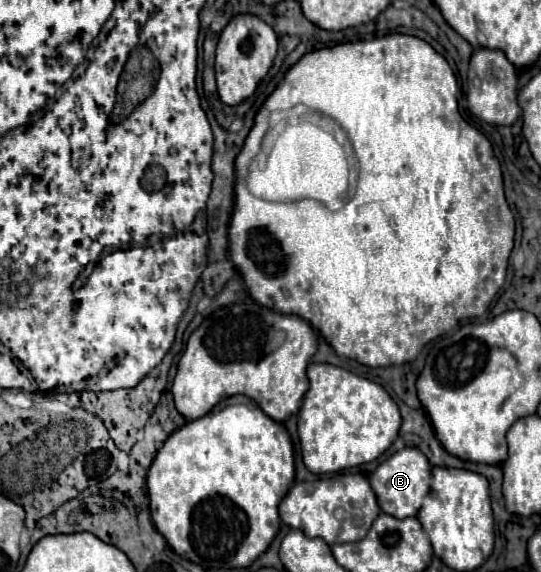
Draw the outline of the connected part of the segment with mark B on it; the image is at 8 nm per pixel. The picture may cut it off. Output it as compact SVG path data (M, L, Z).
M403 448L403 450L395 452L391 458L387 458L383 464L379 464L379 468L369 478L369 484L371 484L373 492L377 494L377 502L379 502L381 510L385 514L403 518L403 516L417 514L421 500L427 494L429 480L431 480L431 464L425 458L425 454L417 448Z

